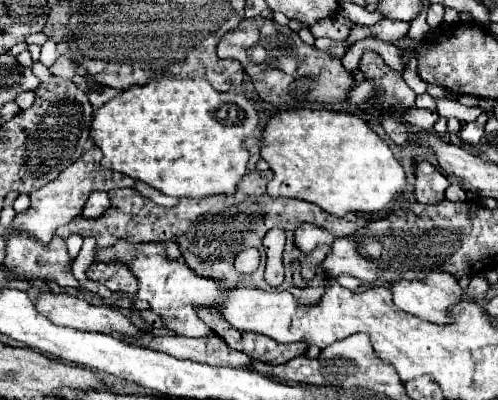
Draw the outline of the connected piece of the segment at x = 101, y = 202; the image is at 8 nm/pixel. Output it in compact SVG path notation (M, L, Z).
M98 190L98 192L92 192L92 194L90 194L90 198L88 198L88 202L86 202L84 210L82 210L82 216L86 216L86 218L98 218L98 216L102 216L108 208L110 208L110 198L108 198L108 194Z

